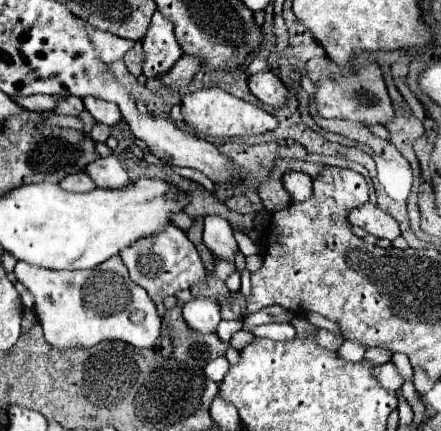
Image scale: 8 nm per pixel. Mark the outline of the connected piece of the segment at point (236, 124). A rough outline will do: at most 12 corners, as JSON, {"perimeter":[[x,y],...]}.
{"perimeter":[[219,87],[181,95],[195,133],[259,135],[279,125],[271,113]]}

